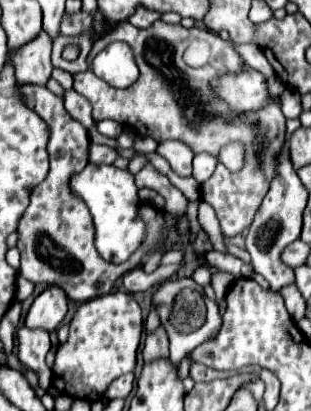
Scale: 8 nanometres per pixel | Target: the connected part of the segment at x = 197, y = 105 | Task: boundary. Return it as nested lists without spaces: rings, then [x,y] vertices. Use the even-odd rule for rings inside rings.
[[[155,21],[149,29],[137,29],[130,23],[117,23],[117,29],[111,35],[105,35],[93,44],[91,56],[117,39],[131,45],[135,61],[141,69],[139,79],[127,89],[117,89],[98,78],[93,71],[85,71],[73,75],[73,89],[89,99],[95,121],[115,119],[127,127],[133,127],[137,135],[153,137],[157,143],[177,139],[189,145],[193,153],[209,153],[213,157],[219,157],[219,151],[233,141],[243,143],[243,167],[231,173],[223,163],[217,163],[219,179],[209,179],[201,185],[201,197],[215,209],[223,235],[235,237],[243,233],[251,225],[251,219],[259,203],[267,195],[271,181],[277,177],[277,159],[285,147],[285,117],[281,113],[279,101],[267,99],[265,107],[253,111],[251,115],[241,113],[239,117],[237,113],[229,111],[229,105],[211,91],[211,81],[225,73],[241,73],[247,69],[247,63],[229,41],[223,41],[209,29],[185,29],[183,25],[169,25],[165,21]],[[191,41],[205,41],[211,47],[207,63],[197,69],[189,67],[183,59],[185,49],[191,45]],[[187,105],[189,123],[183,117],[183,107]]]

